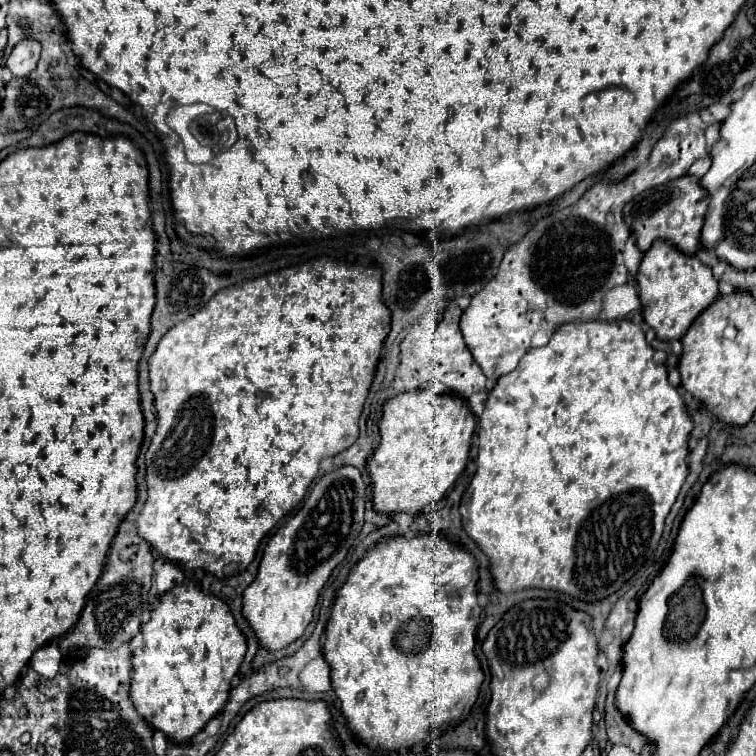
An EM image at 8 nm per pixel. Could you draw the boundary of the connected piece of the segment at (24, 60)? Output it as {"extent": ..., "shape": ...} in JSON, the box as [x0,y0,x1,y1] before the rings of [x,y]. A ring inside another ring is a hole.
{"extent":[7,38,41,76],"shape":[[[23,38],[7,58],[7,68],[15,76],[27,76],[31,70],[35,70],[41,54],[41,44],[33,38]]]}

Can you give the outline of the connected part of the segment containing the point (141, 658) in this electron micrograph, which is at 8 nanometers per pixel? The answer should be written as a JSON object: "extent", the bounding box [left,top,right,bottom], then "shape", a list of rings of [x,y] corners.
{"extent":[131,582,247,742],"shape":[[[189,582],[189,584],[177,584],[173,586],[171,590],[167,590],[157,606],[151,610],[151,618],[147,624],[143,624],[141,628],[141,636],[143,636],[143,644],[139,650],[133,652],[133,678],[131,678],[131,700],[135,704],[135,708],[139,710],[139,714],[145,718],[145,722],[155,728],[155,730],[161,730],[165,732],[167,738],[175,738],[177,742],[185,742],[185,740],[191,740],[211,718],[215,718],[223,708],[225,708],[225,702],[229,698],[229,688],[231,688],[231,680],[233,676],[239,672],[241,664],[243,664],[243,658],[245,658],[245,652],[247,652],[247,638],[243,636],[241,628],[237,626],[235,622],[235,616],[231,614],[231,608],[221,602],[221,598],[213,596],[213,594],[205,594],[197,584]]]}

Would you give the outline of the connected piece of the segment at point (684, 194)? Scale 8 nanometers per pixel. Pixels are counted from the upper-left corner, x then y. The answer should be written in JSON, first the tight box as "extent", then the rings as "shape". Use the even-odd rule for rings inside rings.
{"extent":[623,176,709,254],"shape":[[[681,176],[659,188],[645,190],[625,206],[623,214],[633,236],[637,238],[637,246],[641,252],[647,252],[655,238],[661,238],[661,240],[669,240],[685,254],[695,254],[699,248],[699,236],[705,222],[707,206],[709,206],[709,194],[699,184],[699,178]],[[677,214],[679,214],[679,220],[677,220]]]}

